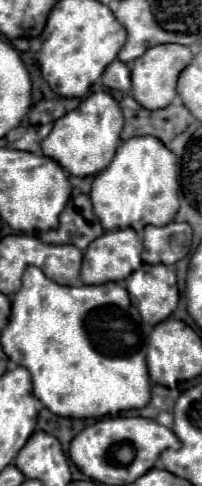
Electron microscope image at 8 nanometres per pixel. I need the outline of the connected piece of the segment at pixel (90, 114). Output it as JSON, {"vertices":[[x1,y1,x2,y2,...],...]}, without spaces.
{"vertices":[[94,93,78,109,60,117,50,135,42,141,42,153,62,165,70,175,88,177,104,171,118,149,120,131,124,127,122,109,110,93]]}

